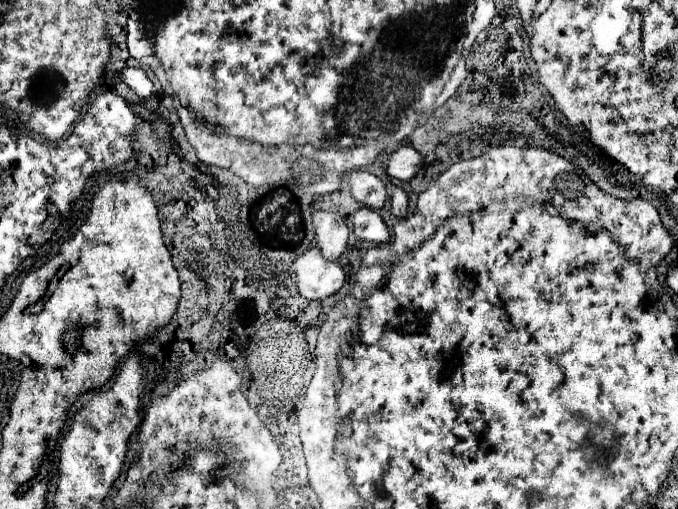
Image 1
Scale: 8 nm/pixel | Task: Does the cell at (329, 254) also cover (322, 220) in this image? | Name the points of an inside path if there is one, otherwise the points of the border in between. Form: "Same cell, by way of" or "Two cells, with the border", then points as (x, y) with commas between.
Same cell, by way of (325, 237)

